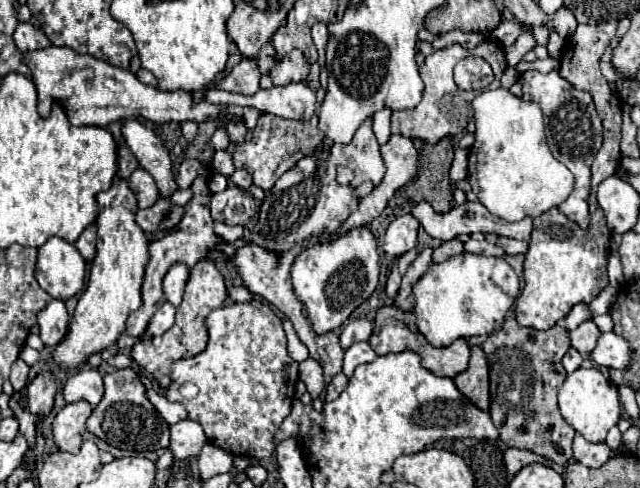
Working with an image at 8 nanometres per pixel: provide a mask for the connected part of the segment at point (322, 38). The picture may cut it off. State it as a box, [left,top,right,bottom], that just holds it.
[312,22,330,67]

